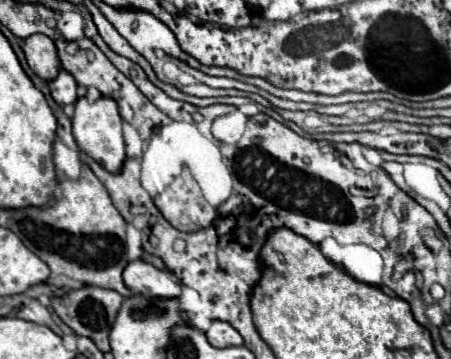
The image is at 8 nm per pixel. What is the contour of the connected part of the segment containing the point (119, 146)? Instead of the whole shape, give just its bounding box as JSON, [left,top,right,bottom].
[72,96,126,172]

